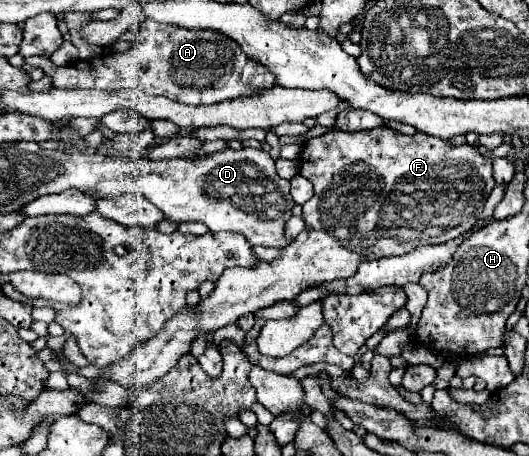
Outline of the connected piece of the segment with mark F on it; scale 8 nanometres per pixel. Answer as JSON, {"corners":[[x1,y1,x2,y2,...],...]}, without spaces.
{"corners":[[387,126,358,132,332,130,308,140,300,156,300,174,314,184,314,196,304,204,302,216,306,220,306,230,298,234,296,242,282,248,278,258,272,262,258,262,254,268,228,268,208,298,202,298,198,306,188,306,186,312,170,318,158,336,134,348,134,352,124,356,122,362,106,366,104,380,116,382,124,388,148,388,190,352,190,344,200,334,206,336,216,332,218,328,236,322,240,316,254,314,256,310,280,300,294,300,302,290,316,288,318,284,346,280,358,272,362,260,406,254,422,244,448,242,474,226,496,184,492,176,492,160,486,160,476,146,468,142,454,146,450,140,430,138,420,132,404,135]]}

